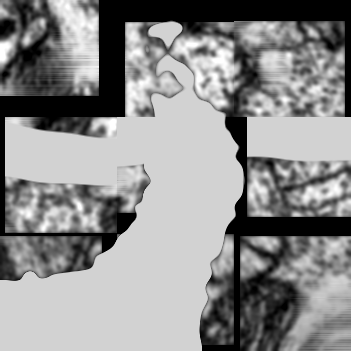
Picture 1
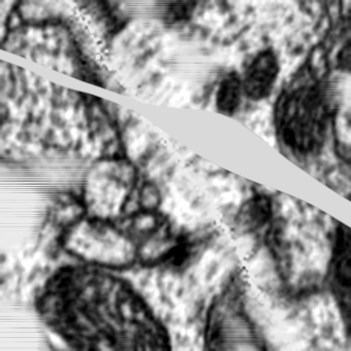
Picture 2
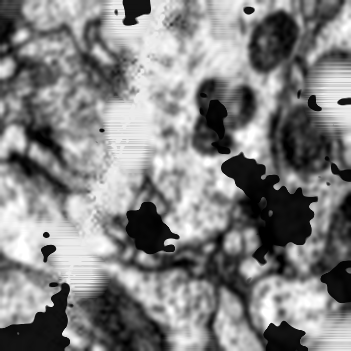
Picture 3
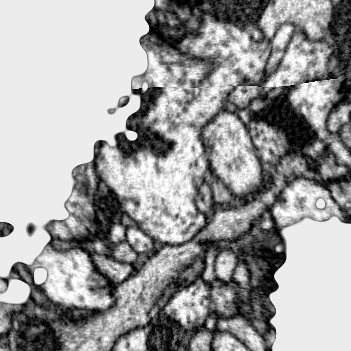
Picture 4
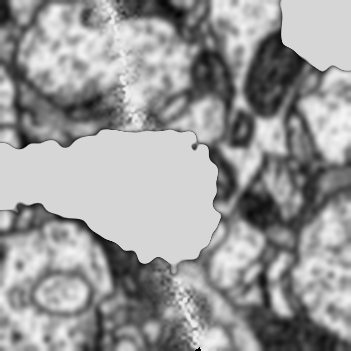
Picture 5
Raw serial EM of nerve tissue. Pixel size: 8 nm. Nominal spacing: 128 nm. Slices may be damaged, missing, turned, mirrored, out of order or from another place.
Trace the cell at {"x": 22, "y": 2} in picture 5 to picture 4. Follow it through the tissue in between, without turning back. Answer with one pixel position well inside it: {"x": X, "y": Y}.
{"x": 311, "y": 12}

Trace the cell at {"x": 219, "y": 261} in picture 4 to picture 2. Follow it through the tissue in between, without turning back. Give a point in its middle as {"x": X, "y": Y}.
{"x": 155, "y": 248}

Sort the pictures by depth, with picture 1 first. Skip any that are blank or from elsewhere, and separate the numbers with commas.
1, 2, 3, 4, 5

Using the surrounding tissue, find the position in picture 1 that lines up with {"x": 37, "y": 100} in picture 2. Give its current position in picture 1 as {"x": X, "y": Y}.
{"x": 307, "y": 88}

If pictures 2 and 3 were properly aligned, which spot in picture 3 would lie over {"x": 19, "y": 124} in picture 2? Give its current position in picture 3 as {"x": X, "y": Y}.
{"x": 22, "y": 94}

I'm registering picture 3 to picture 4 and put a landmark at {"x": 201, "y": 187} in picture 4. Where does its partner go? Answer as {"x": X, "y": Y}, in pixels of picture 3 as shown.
{"x": 162, "y": 196}

